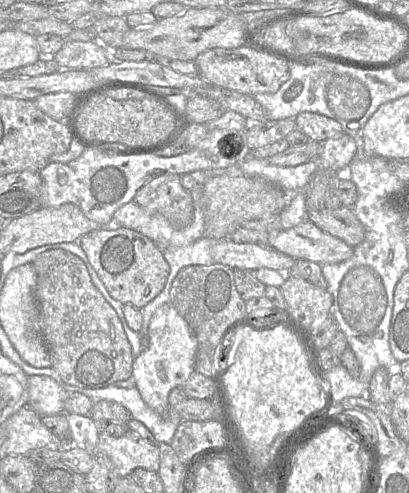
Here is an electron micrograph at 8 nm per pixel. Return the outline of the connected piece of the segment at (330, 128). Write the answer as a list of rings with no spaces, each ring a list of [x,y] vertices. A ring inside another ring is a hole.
[[[301,112],[294,119],[296,129],[307,135],[310,140],[324,142],[330,138],[340,138],[344,134],[339,122],[321,114]]]

